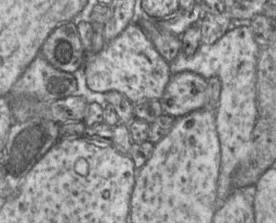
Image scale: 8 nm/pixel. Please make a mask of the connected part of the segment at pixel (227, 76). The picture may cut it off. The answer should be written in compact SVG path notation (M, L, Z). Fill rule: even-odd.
M232 20L232 27L214 44L200 44L191 56L187 56L180 49L175 59L169 63L172 75L190 71L206 80L213 76L220 79L221 92L215 116L221 155L217 180L217 196L220 203L234 190L234 171L253 151L252 132L258 118L256 83L260 48L253 38L249 20Z

